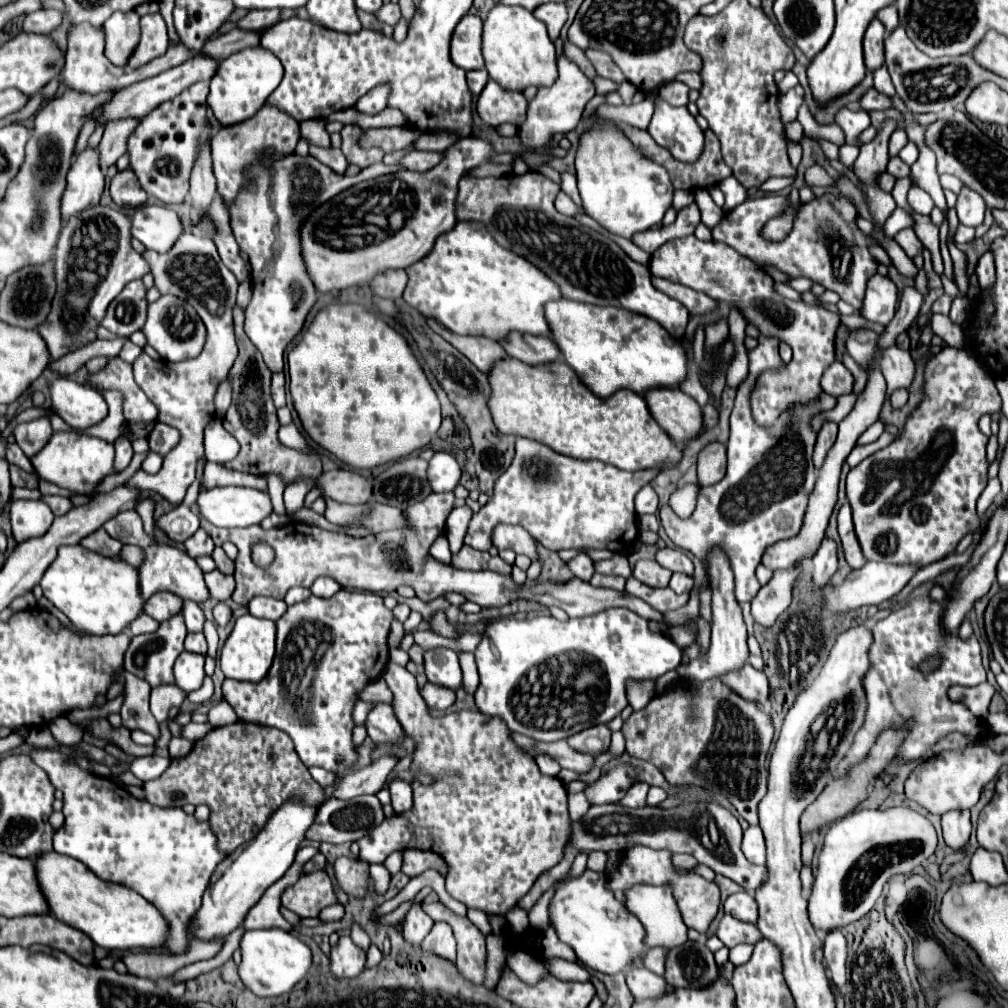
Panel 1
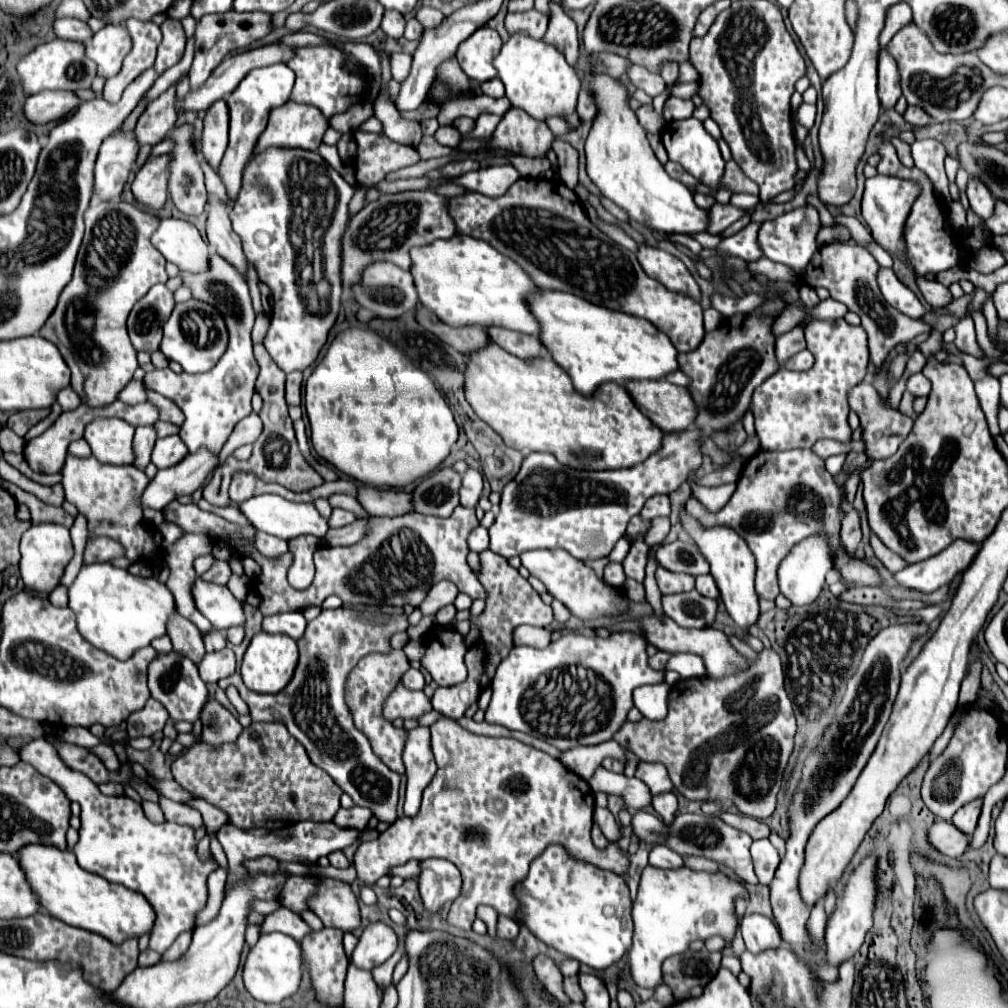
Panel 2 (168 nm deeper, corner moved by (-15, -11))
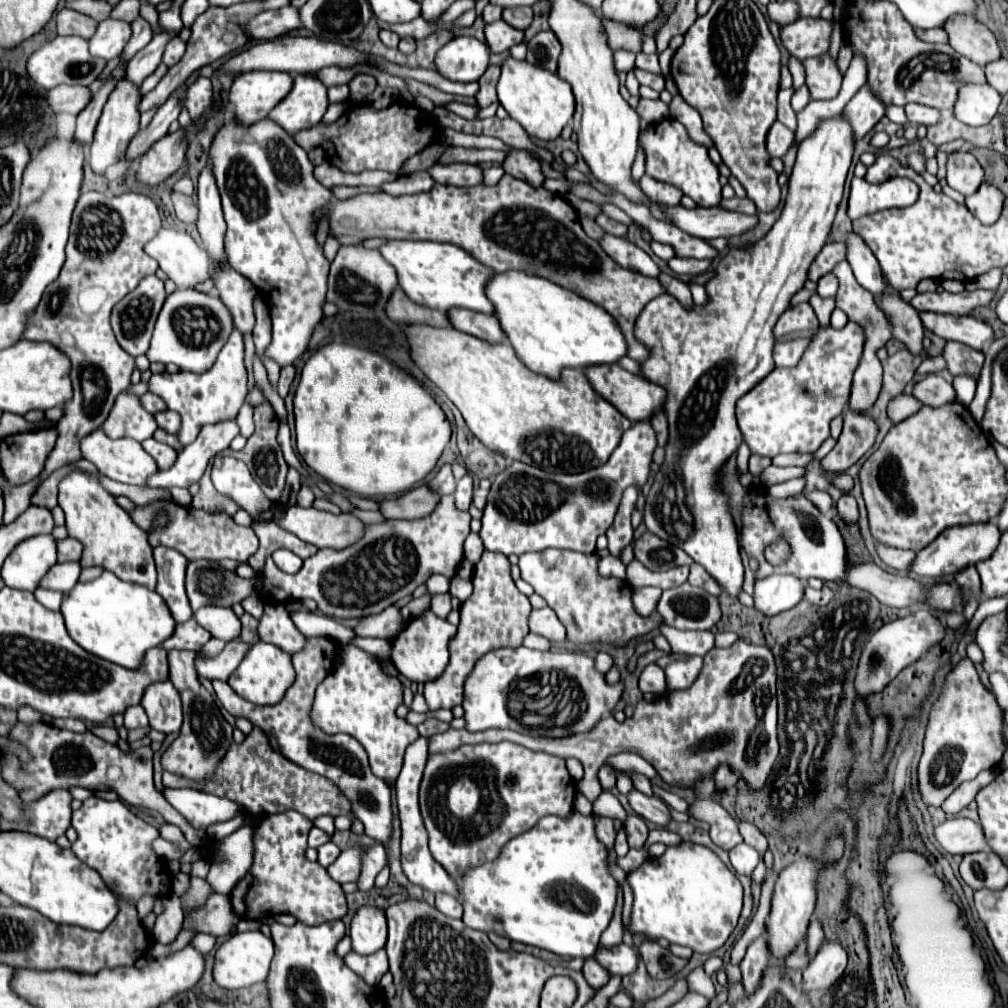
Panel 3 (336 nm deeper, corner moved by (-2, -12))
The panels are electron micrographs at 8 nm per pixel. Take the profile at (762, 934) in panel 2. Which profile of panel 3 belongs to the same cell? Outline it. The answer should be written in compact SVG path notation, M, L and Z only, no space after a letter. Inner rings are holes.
M760 936L758 940L754 940L748 946L748 952L746 952L746 956L744 956L742 964L740 964L742 986L744 986L746 996L750 996L750 994L754 994L758 990L762 974L764 974L768 964L770 964L770 958L768 958L768 948L766 948L766 938Z

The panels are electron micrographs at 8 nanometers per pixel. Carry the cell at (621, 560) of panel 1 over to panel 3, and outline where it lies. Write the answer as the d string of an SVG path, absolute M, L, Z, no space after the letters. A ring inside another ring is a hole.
M634 486L626 488L624 494L622 494L622 500L620 500L614 524L606 532L606 536L608 536L608 550L614 556L620 556L620 550L626 544L632 542L632 532L634 530L632 530L632 524L630 524L630 514L632 514L632 508L634 508L636 500L638 500L636 488Z

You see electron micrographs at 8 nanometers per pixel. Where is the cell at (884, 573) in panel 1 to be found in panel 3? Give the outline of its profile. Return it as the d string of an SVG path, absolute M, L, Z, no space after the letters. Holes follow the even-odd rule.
M996 522L946 528L946 532L942 532L942 536L938 536L938 540L934 540L934 544L928 544L928 548L918 552L918 556L912 564L912 570L918 576L930 576L930 578L938 578L944 574L956 574L970 564L978 564L980 560L986 560L998 546L998 540L1000 540L1000 528Z

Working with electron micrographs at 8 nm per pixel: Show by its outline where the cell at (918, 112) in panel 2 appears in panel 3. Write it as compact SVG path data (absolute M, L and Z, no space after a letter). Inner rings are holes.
M906 104L906 116L908 116L908 122L914 126L920 126L920 124L932 126L940 122L940 112L924 104Z

